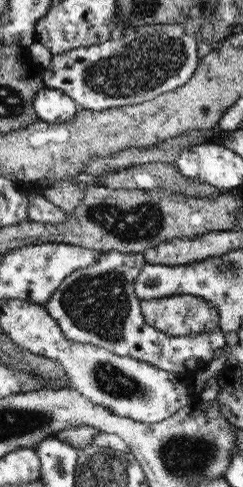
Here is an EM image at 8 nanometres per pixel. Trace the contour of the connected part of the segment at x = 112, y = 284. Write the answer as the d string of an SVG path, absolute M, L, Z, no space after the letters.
M102 252L97 263L65 277L44 306L70 341L96 345L120 357L149 362L170 373L183 374L189 368L203 369L214 359L215 353L227 345L225 333L217 326L208 333L170 337L151 326L141 312L142 299L136 294L137 277L146 263L143 252Z

